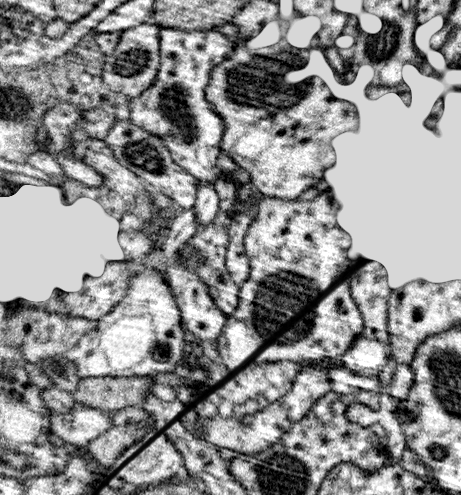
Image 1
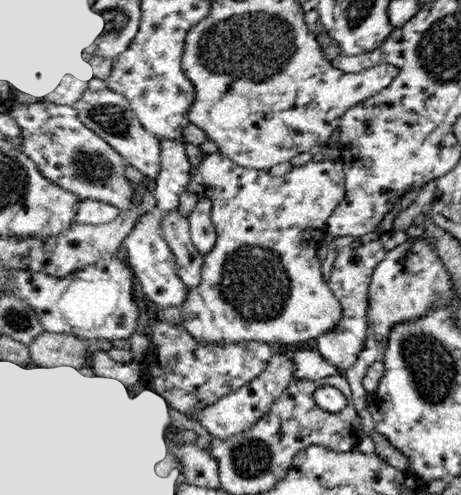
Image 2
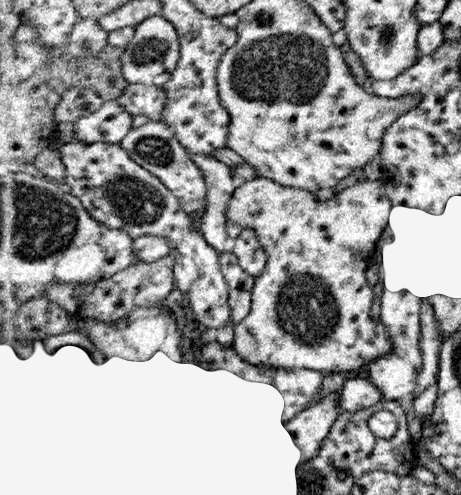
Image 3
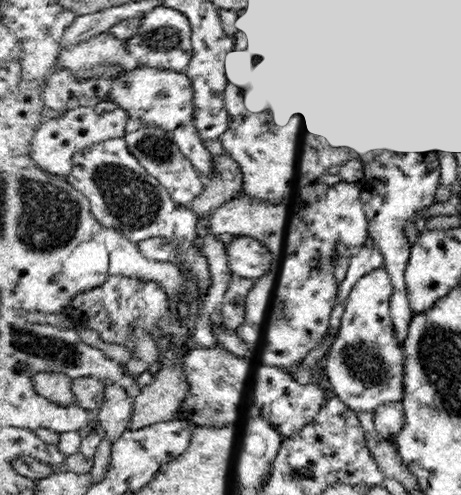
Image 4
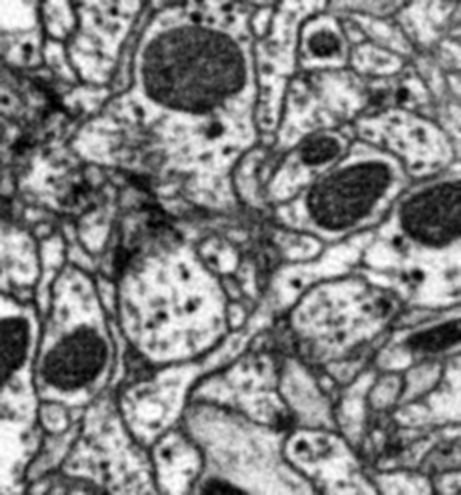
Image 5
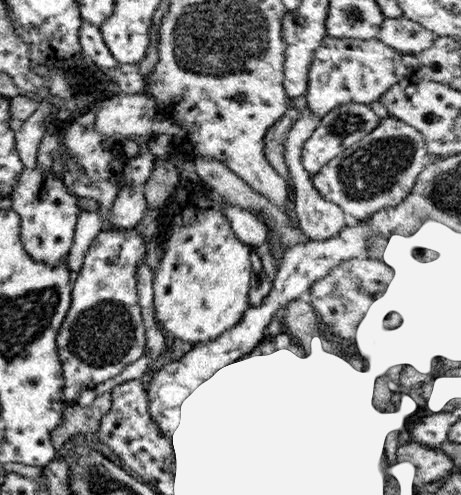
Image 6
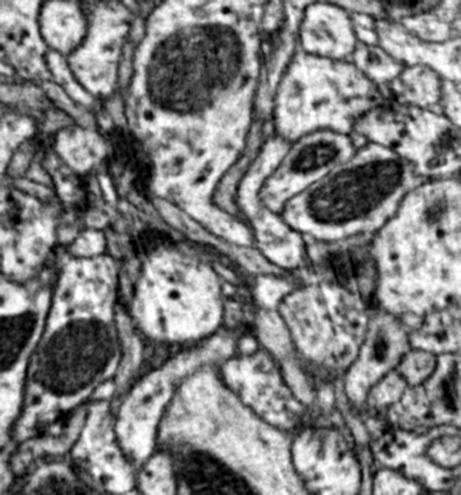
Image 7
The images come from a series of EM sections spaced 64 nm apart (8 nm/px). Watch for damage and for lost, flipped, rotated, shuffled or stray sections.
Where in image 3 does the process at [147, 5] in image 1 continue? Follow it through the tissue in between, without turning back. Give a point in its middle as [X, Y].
[141, 10]

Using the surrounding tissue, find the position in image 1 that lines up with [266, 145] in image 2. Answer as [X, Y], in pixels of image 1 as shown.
[292, 174]

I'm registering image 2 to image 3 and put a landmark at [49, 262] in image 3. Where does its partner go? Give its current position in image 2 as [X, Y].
[0, 218]

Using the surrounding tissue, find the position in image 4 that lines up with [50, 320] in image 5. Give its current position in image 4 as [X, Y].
[394, 321]

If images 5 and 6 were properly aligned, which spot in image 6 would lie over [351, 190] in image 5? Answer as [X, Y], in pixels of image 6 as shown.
[376, 164]

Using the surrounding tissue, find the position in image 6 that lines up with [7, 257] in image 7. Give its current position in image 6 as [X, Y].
[32, 229]

